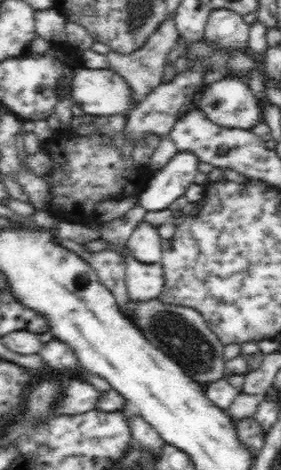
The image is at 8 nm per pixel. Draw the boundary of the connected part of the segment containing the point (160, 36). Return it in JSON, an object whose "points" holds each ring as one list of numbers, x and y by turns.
{"points":[[169,17,158,26,156,31,153,31,153,34,144,43,144,47,141,47,139,51,124,54,110,50,107,53,106,57,110,69,120,74,128,82,128,86,132,90,132,102,138,103,138,101,142,101,155,87,162,84,164,66,167,64,168,55,172,53,172,48,178,34,173,17]]}

